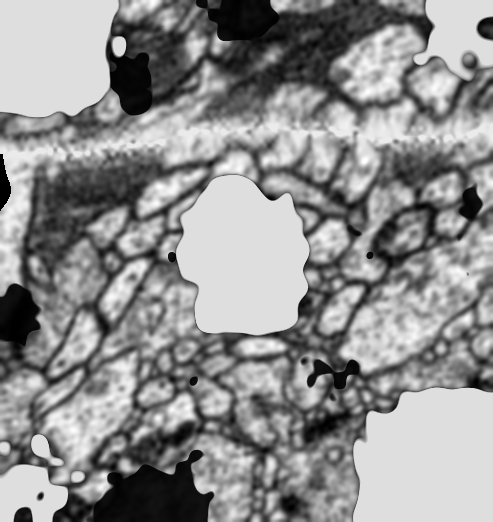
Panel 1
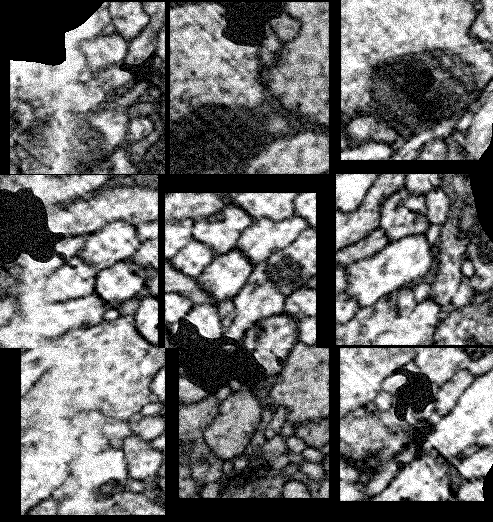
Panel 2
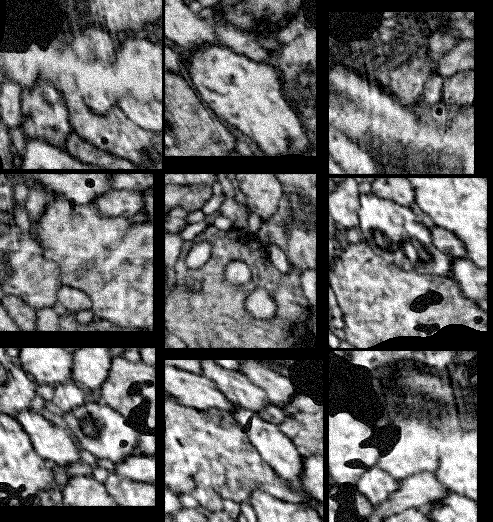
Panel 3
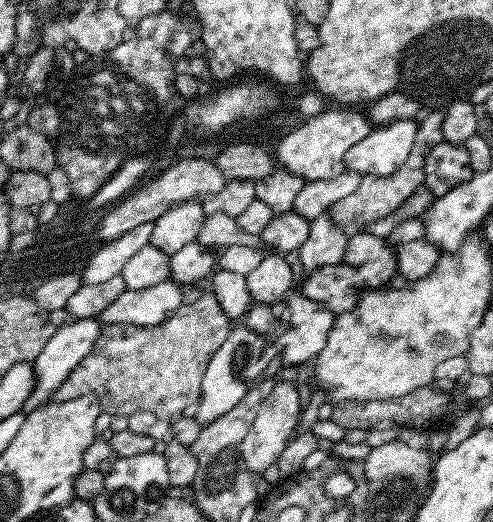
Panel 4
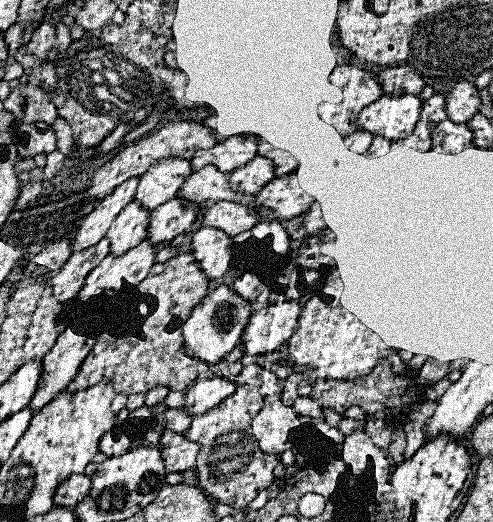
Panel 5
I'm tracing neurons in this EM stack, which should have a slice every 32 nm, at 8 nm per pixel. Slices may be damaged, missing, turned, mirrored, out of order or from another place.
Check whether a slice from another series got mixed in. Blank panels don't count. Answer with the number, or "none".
none

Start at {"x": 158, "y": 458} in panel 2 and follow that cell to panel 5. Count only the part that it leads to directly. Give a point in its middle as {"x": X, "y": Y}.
{"x": 181, "y": 454}

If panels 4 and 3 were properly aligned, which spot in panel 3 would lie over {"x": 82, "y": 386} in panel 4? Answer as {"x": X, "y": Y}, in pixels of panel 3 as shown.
{"x": 263, "y": 482}

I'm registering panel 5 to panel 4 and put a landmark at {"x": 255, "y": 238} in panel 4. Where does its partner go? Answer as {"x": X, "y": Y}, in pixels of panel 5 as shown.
{"x": 253, "y": 197}

